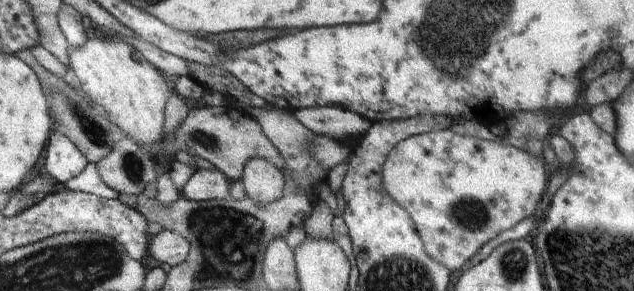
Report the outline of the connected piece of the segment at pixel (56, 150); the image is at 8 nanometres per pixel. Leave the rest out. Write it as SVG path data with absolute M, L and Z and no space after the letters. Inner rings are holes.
M55 131L47 147L45 168L56 183L66 183L82 175L88 167L88 159L66 135Z

